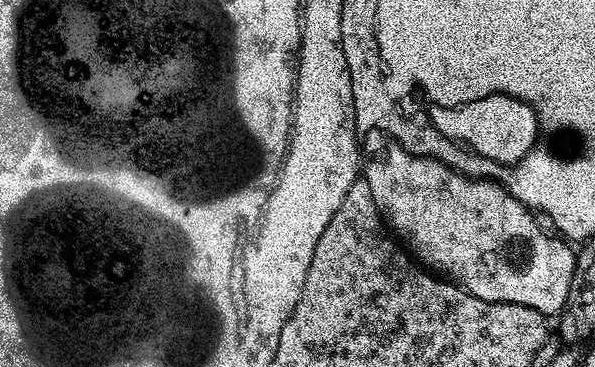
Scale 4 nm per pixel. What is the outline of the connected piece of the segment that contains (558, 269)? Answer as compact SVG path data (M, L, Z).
M381 130L364 131L359 149L363 155L363 177L367 184L371 184L371 197L382 219L412 251L422 267L457 283L467 292L479 296L479 300L523 304L546 316L560 315L571 288L577 256L566 239L554 236L544 225L541 227L536 222L538 219L534 211L518 199L501 194L497 186L485 186L485 182L465 182L465 178L458 178L458 170L443 165L440 160L412 154Z

